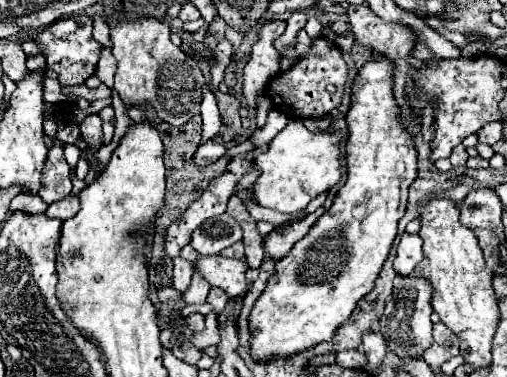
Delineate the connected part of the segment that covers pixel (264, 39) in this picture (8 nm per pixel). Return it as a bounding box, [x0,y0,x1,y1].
[242,20,286,110]

